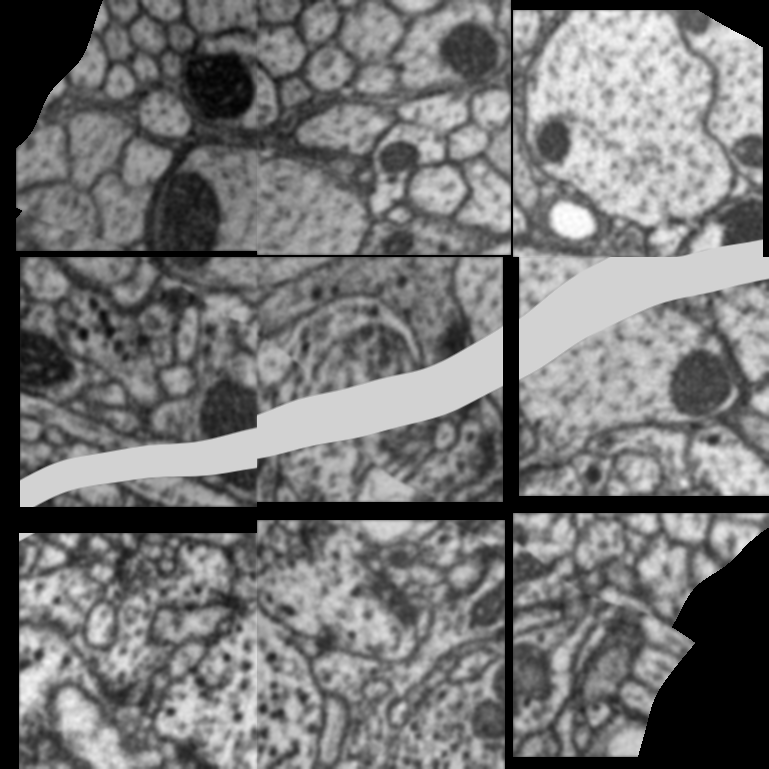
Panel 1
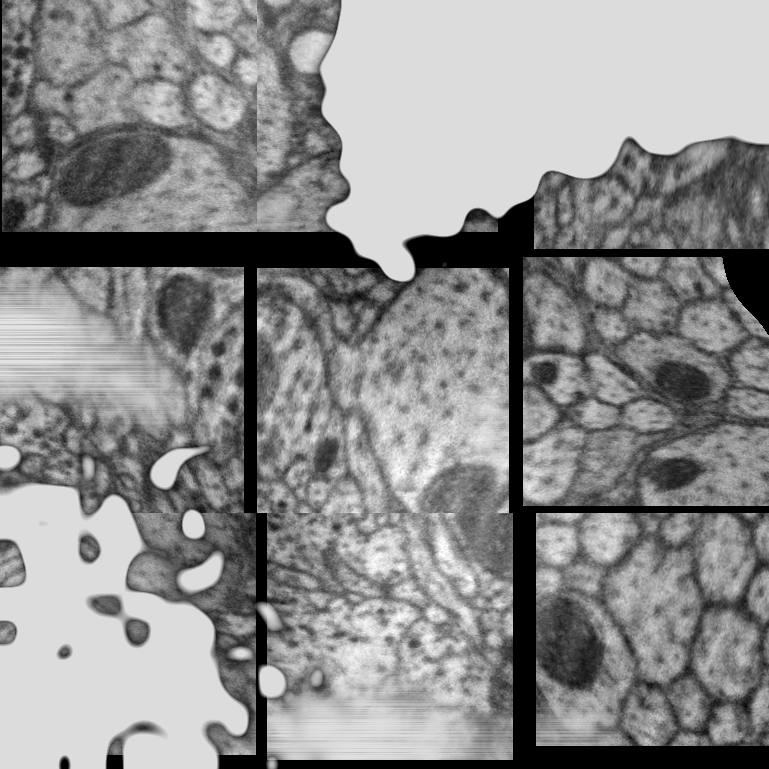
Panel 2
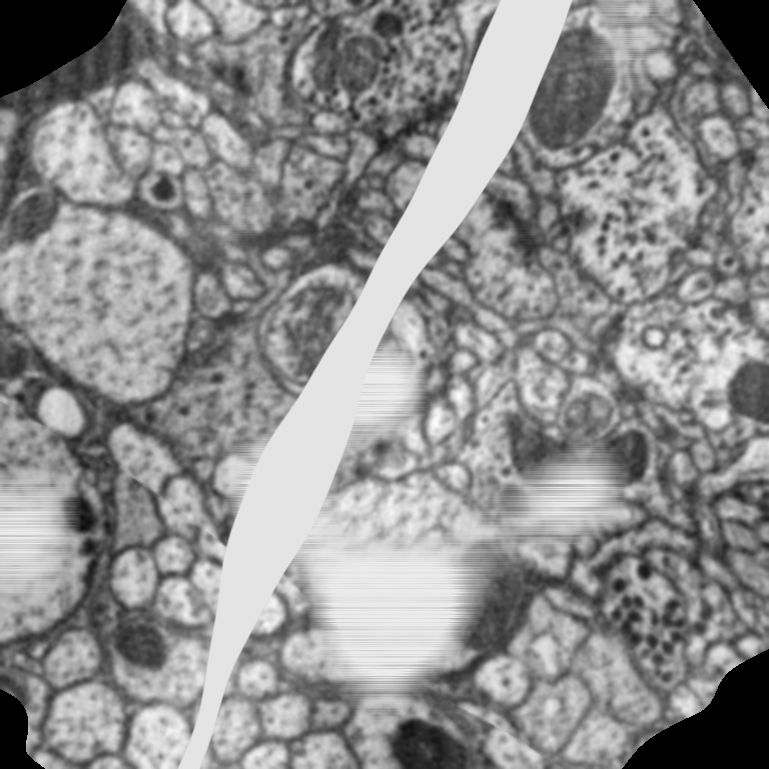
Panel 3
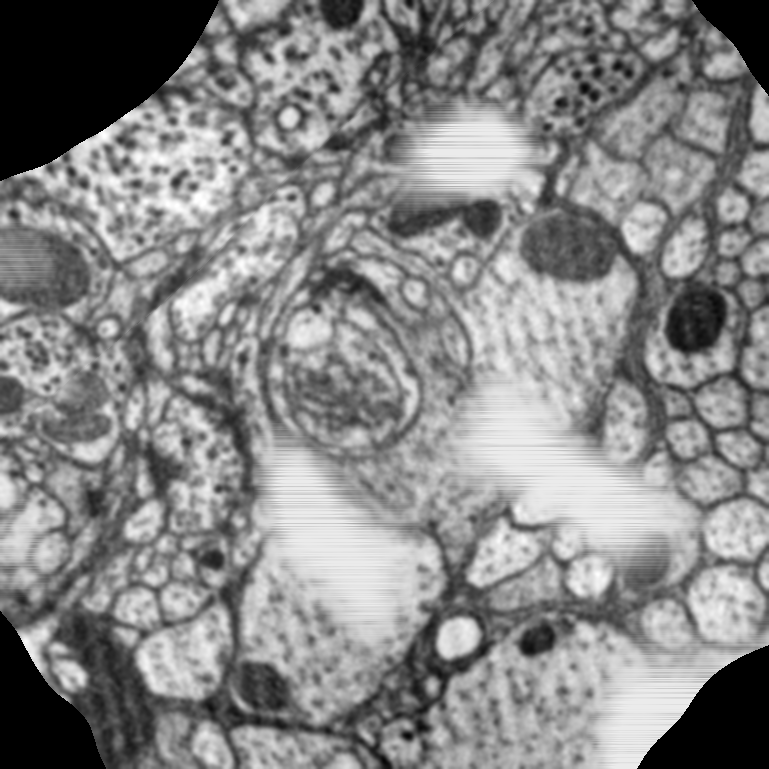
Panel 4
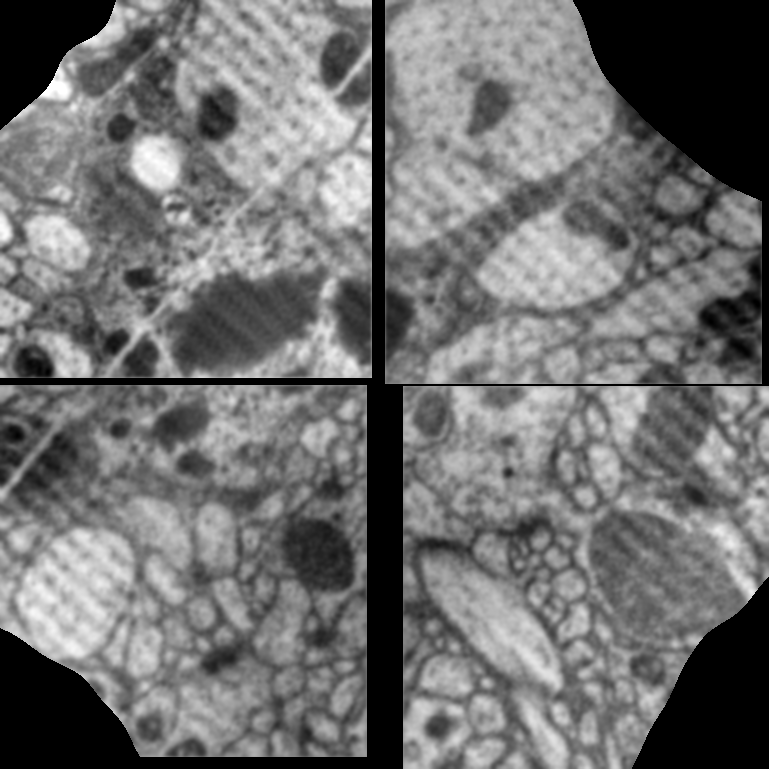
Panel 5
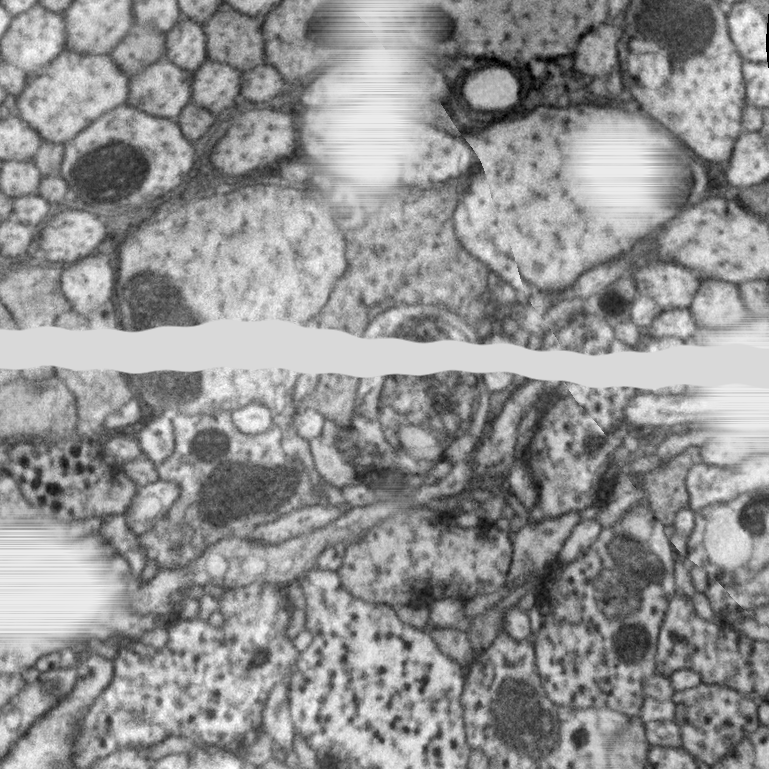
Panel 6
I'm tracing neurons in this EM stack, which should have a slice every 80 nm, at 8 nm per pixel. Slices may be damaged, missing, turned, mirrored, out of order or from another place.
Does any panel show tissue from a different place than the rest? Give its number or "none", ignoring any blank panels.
5

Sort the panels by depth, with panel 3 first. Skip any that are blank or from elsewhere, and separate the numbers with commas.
3, 4, 6, 2, 1

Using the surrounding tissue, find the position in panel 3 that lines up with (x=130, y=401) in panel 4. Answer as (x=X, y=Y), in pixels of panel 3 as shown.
(x=345, y=119)

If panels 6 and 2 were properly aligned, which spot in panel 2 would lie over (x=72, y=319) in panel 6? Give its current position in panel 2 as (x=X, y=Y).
(x=124, y=84)

